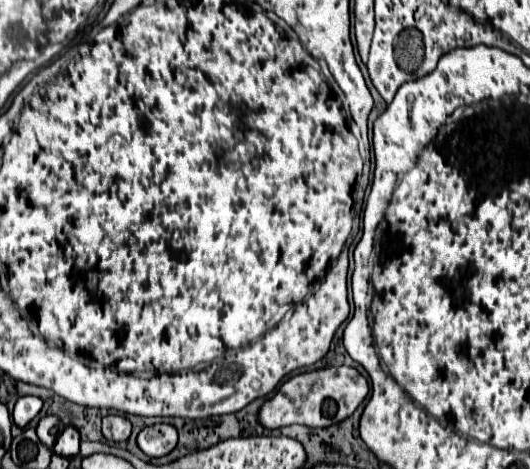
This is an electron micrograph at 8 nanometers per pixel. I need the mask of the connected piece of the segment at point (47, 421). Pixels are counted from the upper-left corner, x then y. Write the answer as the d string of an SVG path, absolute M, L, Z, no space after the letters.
M53 415L41 417L41 421L37 425L37 437L39 437L39 441L43 445L47 445L47 447L53 447L55 439L59 437L59 427L61 427L59 417L53 417Z

